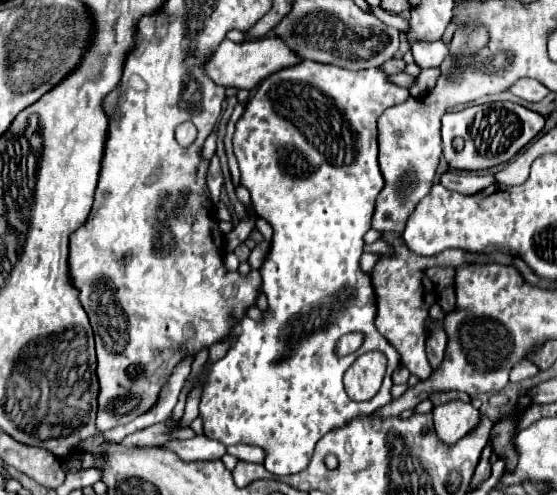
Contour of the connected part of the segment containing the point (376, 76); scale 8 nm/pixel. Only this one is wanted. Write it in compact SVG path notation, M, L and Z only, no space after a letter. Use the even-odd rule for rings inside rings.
M303 60L267 76L235 124L233 150L241 170L241 184L251 192L257 216L273 226L271 254L261 270L268 310L263 310L261 320L241 318L235 344L221 360L201 366L193 388L203 384L199 416L205 426L205 436L225 446L243 442L265 448L265 468L271 474L285 476L303 470L311 460L315 444L329 430L341 428L365 414L369 416L391 402L391 374L401 364L401 358L375 328L375 290L371 276L361 270L359 258L365 246L363 236L371 228L376 198L384 186L377 164L377 120L387 108L403 104L409 96L409 88L393 84L389 74L381 68L353 72L333 64ZM353 330L365 334L363 346L355 354L337 358L333 344ZM369 350L387 354L387 374L381 390L371 400L355 402L347 398L341 378L351 362Z

